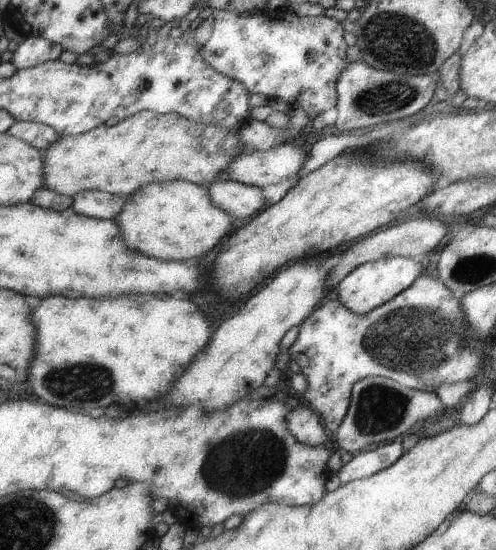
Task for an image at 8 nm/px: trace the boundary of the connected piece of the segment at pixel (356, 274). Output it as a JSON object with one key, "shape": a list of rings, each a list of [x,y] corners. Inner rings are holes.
{"shape":[[[382,257],[377,261],[365,263],[349,272],[336,287],[337,301],[345,305],[355,315],[365,315],[377,306],[387,303],[424,273],[423,265],[410,257]]]}

